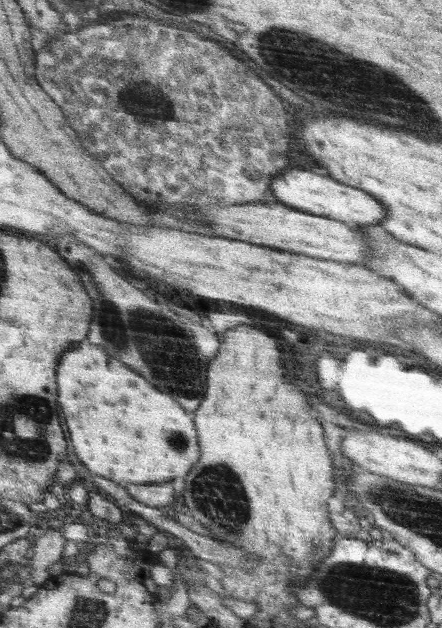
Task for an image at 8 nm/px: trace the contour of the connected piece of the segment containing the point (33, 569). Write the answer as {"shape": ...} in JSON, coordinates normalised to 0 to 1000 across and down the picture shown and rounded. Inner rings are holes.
{"shape":[[[109,844],[77,868],[75,889],[61,914],[81,933],[109,928],[113,920],[111,904],[122,901],[140,887],[149,857],[136,844]]]}

